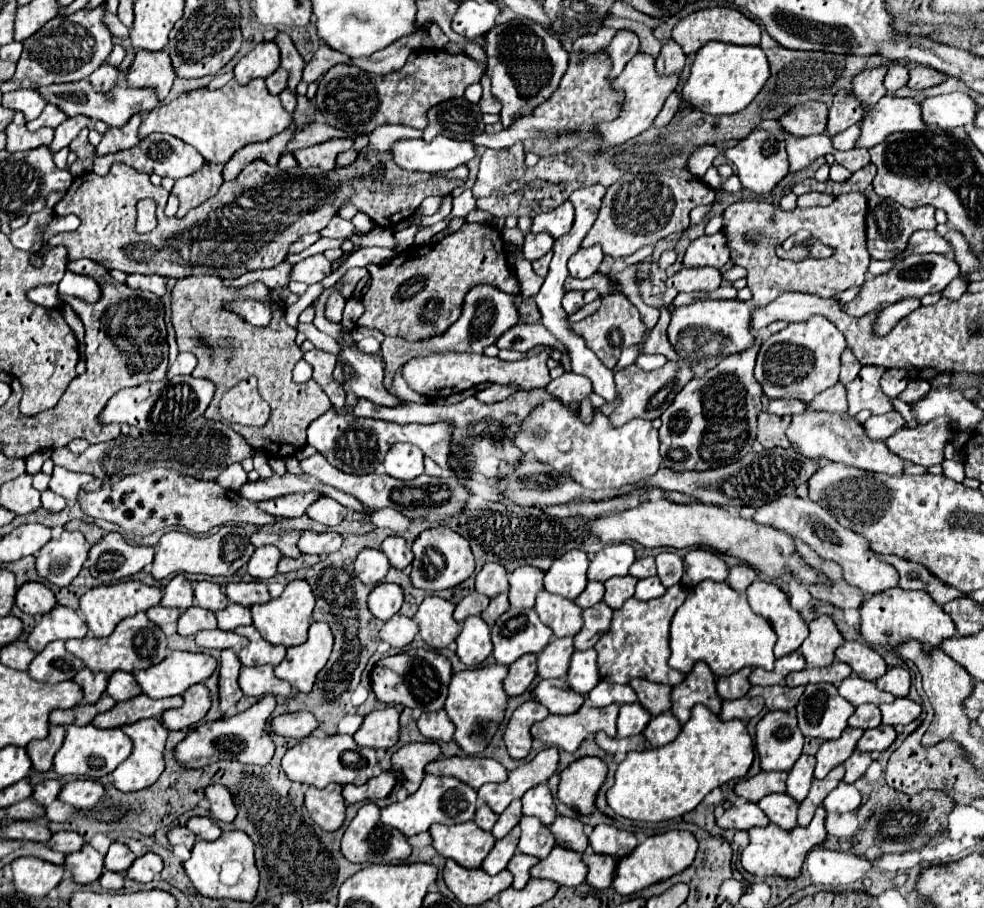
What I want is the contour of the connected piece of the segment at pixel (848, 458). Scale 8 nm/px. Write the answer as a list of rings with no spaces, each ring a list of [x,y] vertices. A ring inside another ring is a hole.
[[[806,411],[800,415],[792,415],[792,421],[786,429],[786,437],[800,455],[812,461],[834,461],[834,463],[844,463],[850,467],[858,467],[872,473],[886,473],[886,475],[900,475],[906,465],[904,459],[888,451],[884,441],[870,439],[864,427],[856,421],[856,417],[850,417],[848,413]]]

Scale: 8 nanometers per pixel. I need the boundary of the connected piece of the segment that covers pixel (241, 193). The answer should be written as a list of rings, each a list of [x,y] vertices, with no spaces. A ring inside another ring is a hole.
[[[388,153],[364,155],[358,157],[350,167],[334,169],[328,175],[316,169],[300,169],[296,171],[282,171],[278,167],[270,167],[266,161],[256,159],[244,171],[228,183],[222,183],[218,195],[210,197],[206,203],[198,205],[196,209],[188,211],[184,219],[174,219],[164,215],[164,205],[168,199],[168,191],[150,183],[146,173],[136,173],[136,169],[114,163],[108,175],[100,177],[96,173],[82,173],[74,177],[66,197],[54,207],[54,215],[76,215],[80,219],[80,227],[72,233],[54,235],[48,241],[48,247],[66,247],[68,249],[68,263],[78,259],[90,259],[100,263],[104,269],[120,269],[124,273],[156,273],[164,277],[186,277],[186,275],[218,275],[218,277],[240,277],[248,271],[256,269],[270,269],[284,261],[292,243],[296,243],[306,233],[322,231],[330,217],[338,213],[342,203],[352,203],[358,211],[366,213],[376,225],[380,227],[396,227],[396,223],[412,217],[420,203],[428,195],[436,195],[436,175],[424,175],[418,171],[404,171],[392,163]],[[140,199],[154,199],[156,201],[156,219],[158,225],[150,233],[136,233],[136,203]]]

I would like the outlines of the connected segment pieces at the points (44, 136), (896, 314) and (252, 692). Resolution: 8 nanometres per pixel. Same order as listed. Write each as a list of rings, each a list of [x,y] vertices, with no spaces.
[[[16,113],[12,123],[6,127],[6,151],[16,153],[16,151],[30,151],[42,145],[48,145],[52,141],[54,131],[50,127],[42,127],[36,133],[30,133],[24,123],[24,115]]]
[[[904,299],[904,303],[896,303],[896,307],[884,307],[884,311],[880,311],[876,325],[874,325],[874,333],[878,337],[884,337],[892,331],[892,327],[906,315],[910,315],[914,309],[920,307],[918,299]]]
[[[272,665],[242,667],[238,683],[240,683],[240,689],[244,691],[244,695],[250,695],[250,697],[290,695],[290,685],[274,675]]]

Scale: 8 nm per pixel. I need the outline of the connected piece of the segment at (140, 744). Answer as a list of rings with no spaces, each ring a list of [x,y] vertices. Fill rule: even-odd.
[[[142,719],[140,723],[134,723],[134,727],[122,727],[122,731],[130,735],[130,739],[134,743],[134,751],[112,773],[112,783],[116,789],[120,789],[124,793],[140,791],[140,789],[156,783],[160,773],[164,771],[164,743],[166,743],[168,731],[162,727],[162,723],[158,719]]]

